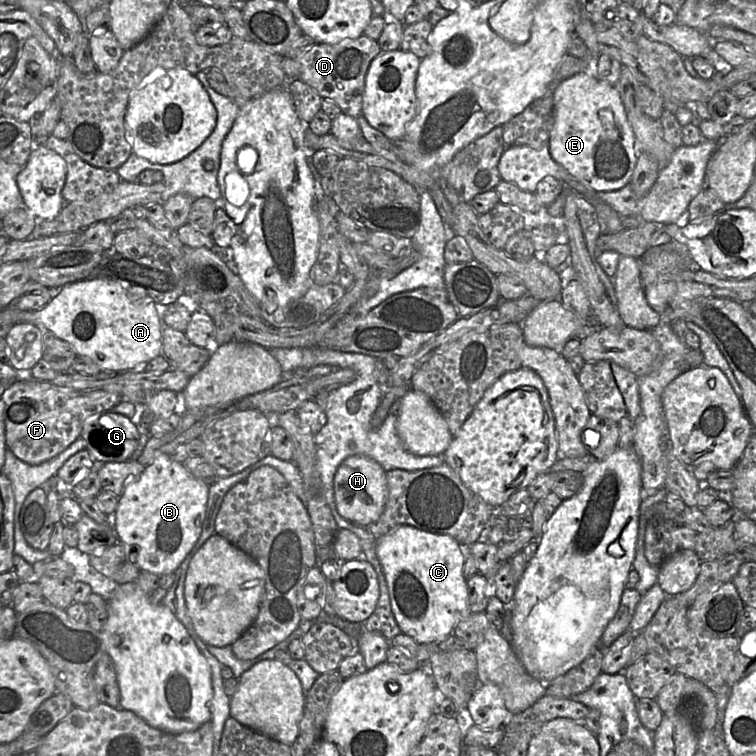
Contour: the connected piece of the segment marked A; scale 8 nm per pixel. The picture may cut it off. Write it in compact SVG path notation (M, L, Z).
M97 278L67 284L60 290L55 291L54 297L51 299L51 301L42 309L35 311L35 317L45 326L47 330L53 332L58 338L71 344L78 355L90 357L105 373L117 374L125 371L139 369L147 362L162 354L161 309L162 308L158 306L153 297L149 295L149 293L141 286L132 284L126 280Z

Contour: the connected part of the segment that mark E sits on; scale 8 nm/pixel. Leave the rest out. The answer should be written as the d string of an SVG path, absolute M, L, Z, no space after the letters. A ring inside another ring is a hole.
M590 72L578 73L553 89L553 125L549 152L573 178L597 192L619 190L631 181L637 162L636 140L628 121L617 85L599 80Z

